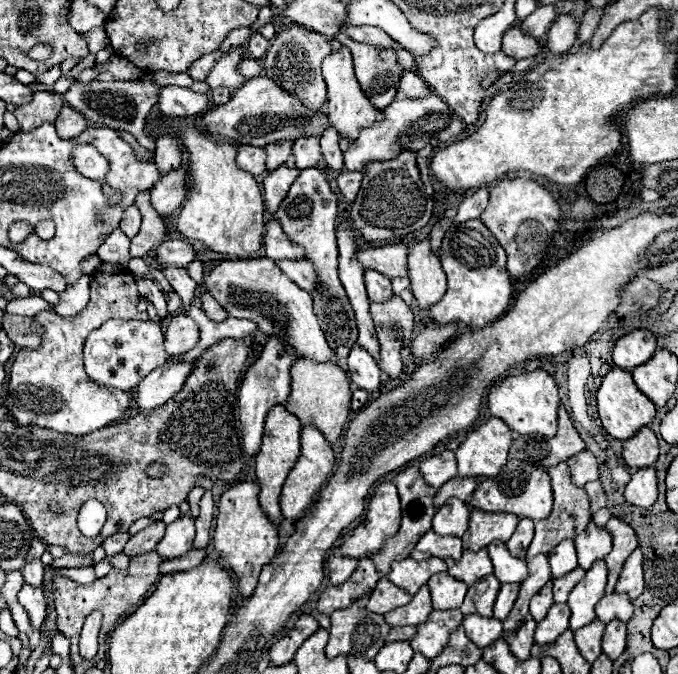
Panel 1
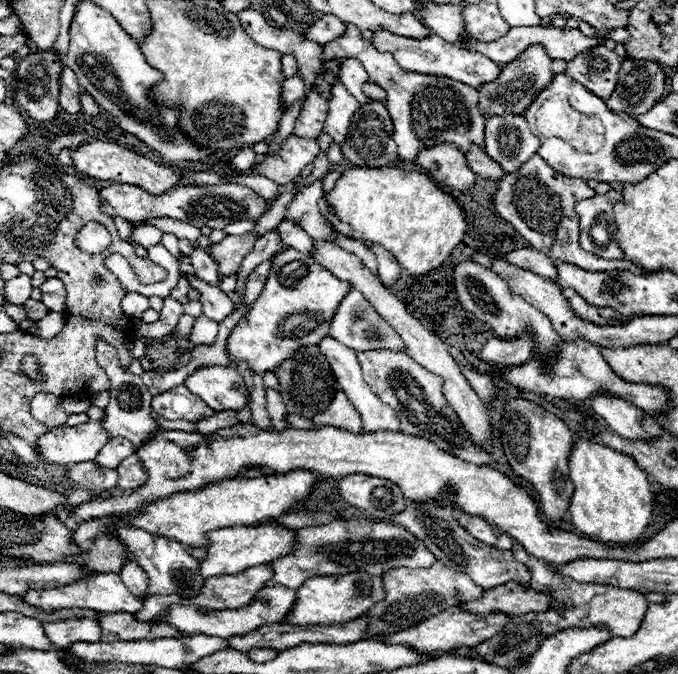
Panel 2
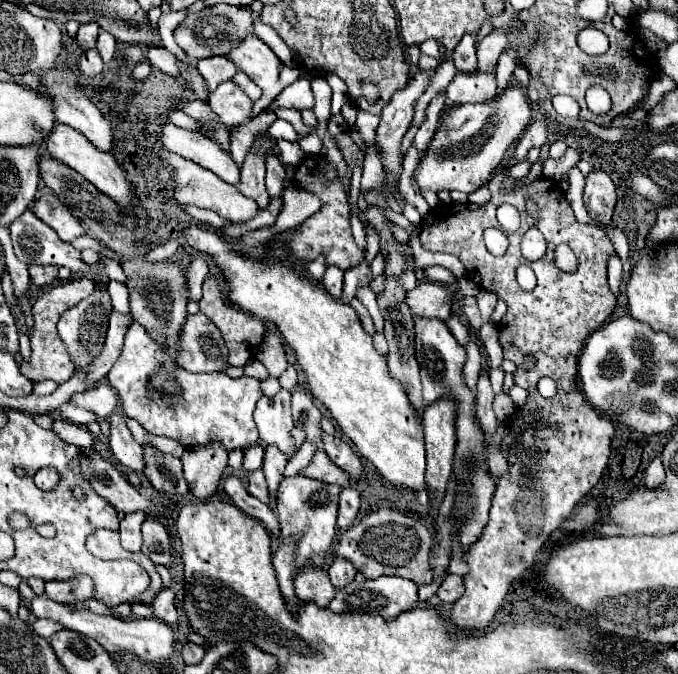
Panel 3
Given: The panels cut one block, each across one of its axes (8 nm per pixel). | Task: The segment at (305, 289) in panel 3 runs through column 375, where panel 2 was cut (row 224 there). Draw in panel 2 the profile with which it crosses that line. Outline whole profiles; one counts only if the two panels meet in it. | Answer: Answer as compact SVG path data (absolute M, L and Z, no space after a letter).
M352 168L344 172L336 186L326 194L326 200L330 204L330 210L336 214L338 220L352 226L352 240L368 240L374 244L384 246L396 262L406 270L408 274L426 274L438 266L444 264L444 260L452 254L454 246L462 242L462 236L466 234L466 218L462 214L462 208L458 202L444 194L426 174L402 170L402 168Z

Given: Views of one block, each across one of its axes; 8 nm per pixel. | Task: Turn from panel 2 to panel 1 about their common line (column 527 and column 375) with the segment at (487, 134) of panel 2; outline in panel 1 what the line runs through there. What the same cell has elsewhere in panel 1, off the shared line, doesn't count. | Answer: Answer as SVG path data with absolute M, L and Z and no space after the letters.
M430 94L426 98L402 98L388 104L388 108L382 110L382 120L374 122L370 128L364 128L358 132L358 138L350 142L348 150L344 152L344 166L346 170L360 171L372 160L392 160L400 152L406 150L420 150L424 144L428 144L430 138L438 140L452 140L462 130L466 130L468 124L460 120L460 116L454 116L454 112L448 108L446 102L442 102L436 94Z

